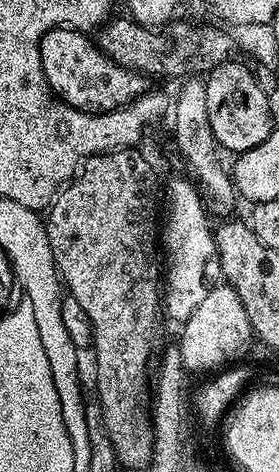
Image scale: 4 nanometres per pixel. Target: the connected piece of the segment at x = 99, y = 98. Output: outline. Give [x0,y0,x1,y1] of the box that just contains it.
[38,27,148,114]

